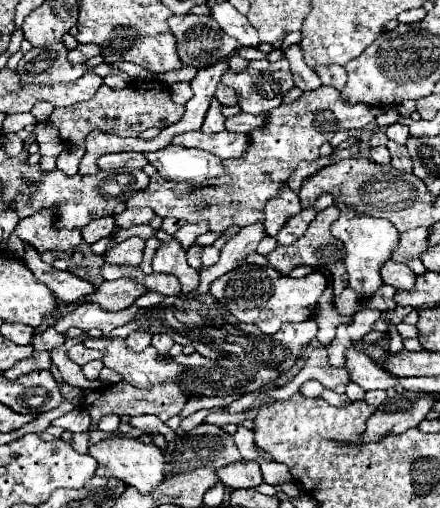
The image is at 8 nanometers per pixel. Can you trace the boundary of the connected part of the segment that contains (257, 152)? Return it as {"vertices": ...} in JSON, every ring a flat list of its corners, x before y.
{"vertices":[[320,86,318,90,304,92,292,104,280,104,268,114,264,128,250,132,252,146,236,160,226,160,226,174,216,178,212,186,176,184,164,180,160,174,150,178,150,184,126,200,126,208,148,206,160,218,172,216,186,222,206,220,212,232,222,232,228,226,248,226,264,218,264,206,280,186,288,182,290,172,300,160,312,162,318,158,318,148,328,142,338,130,358,130,374,122,378,108,366,104,344,104,340,92,332,86]]}

